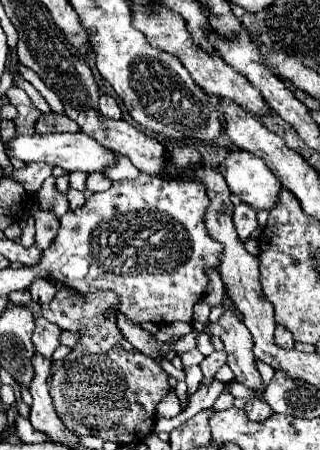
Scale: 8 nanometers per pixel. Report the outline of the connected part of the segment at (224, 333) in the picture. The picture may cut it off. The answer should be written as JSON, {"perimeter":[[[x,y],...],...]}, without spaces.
{"perimeter":[[[225,287],[225,299],[227,305],[223,305],[221,319],[217,323],[207,324],[203,333],[221,337],[227,353],[227,365],[235,373],[235,381],[251,389],[257,389],[259,397],[263,397],[261,375],[255,367],[255,357],[251,351],[251,333],[247,331],[247,327],[243,327],[243,321],[237,315],[237,307],[235,303],[231,303],[227,295],[227,287]]]}

